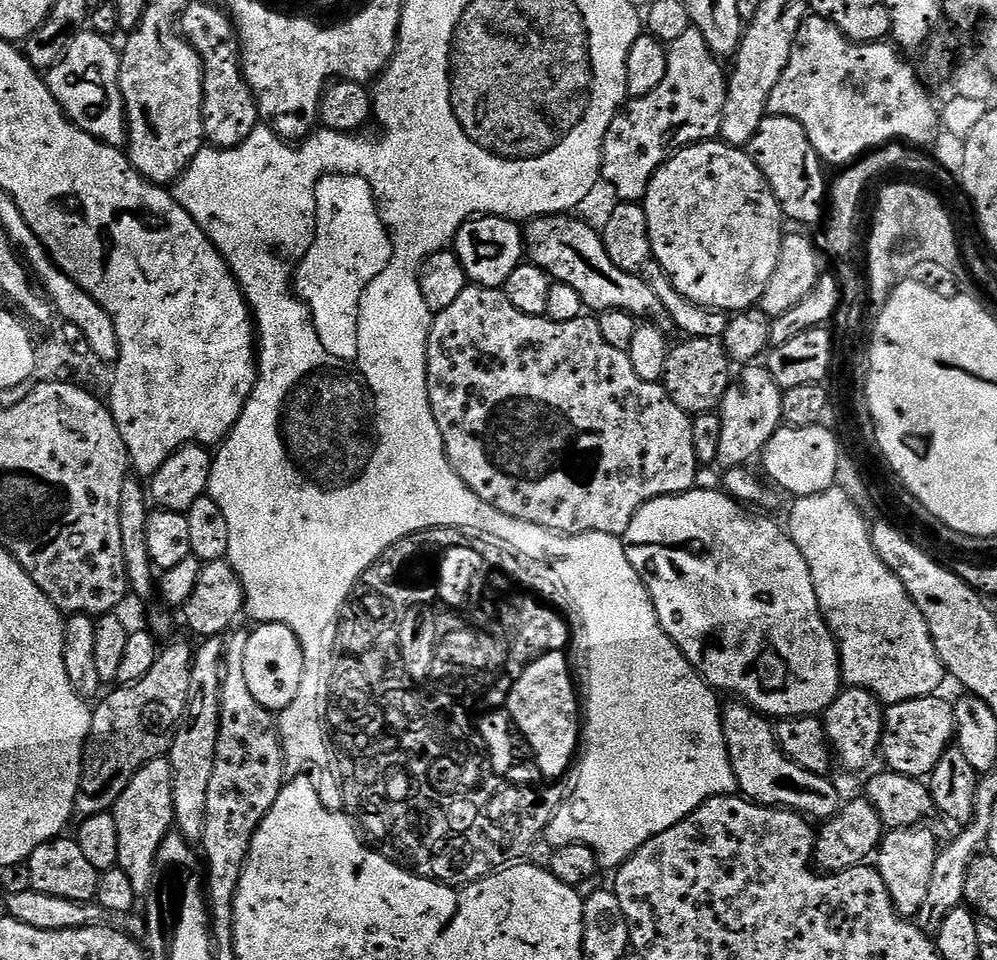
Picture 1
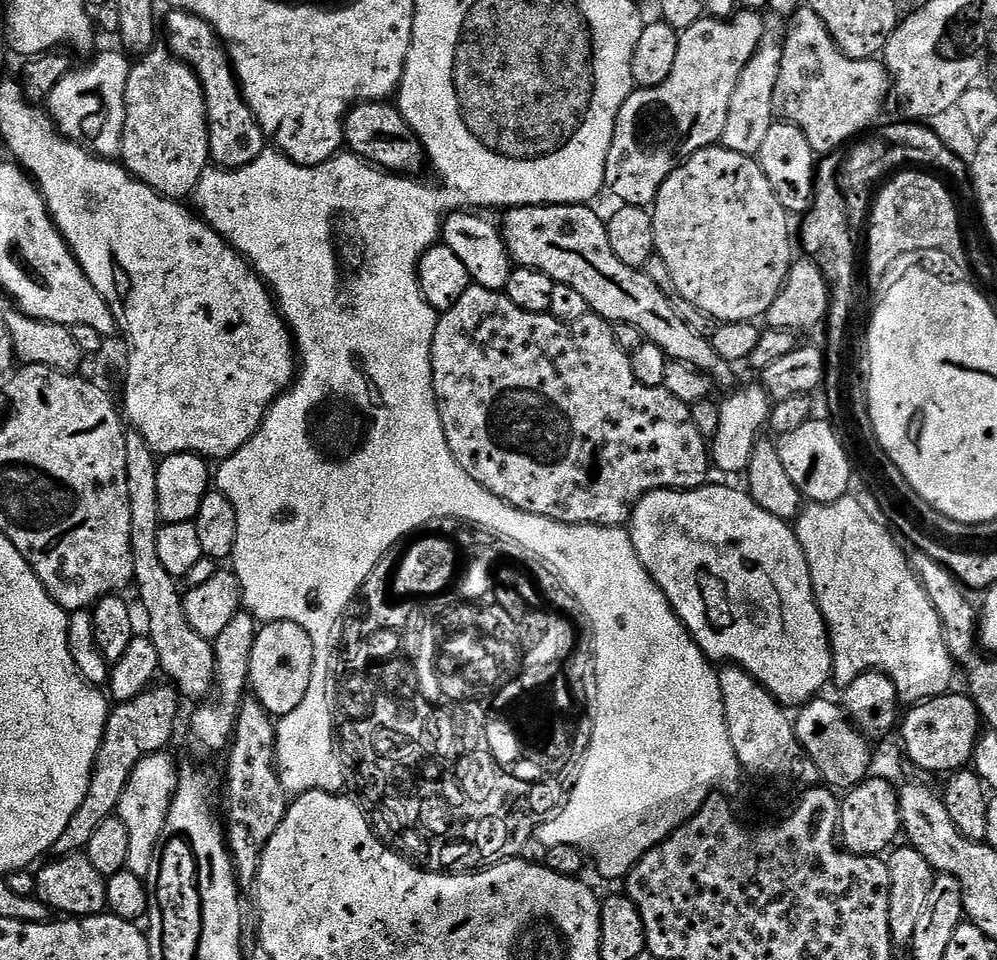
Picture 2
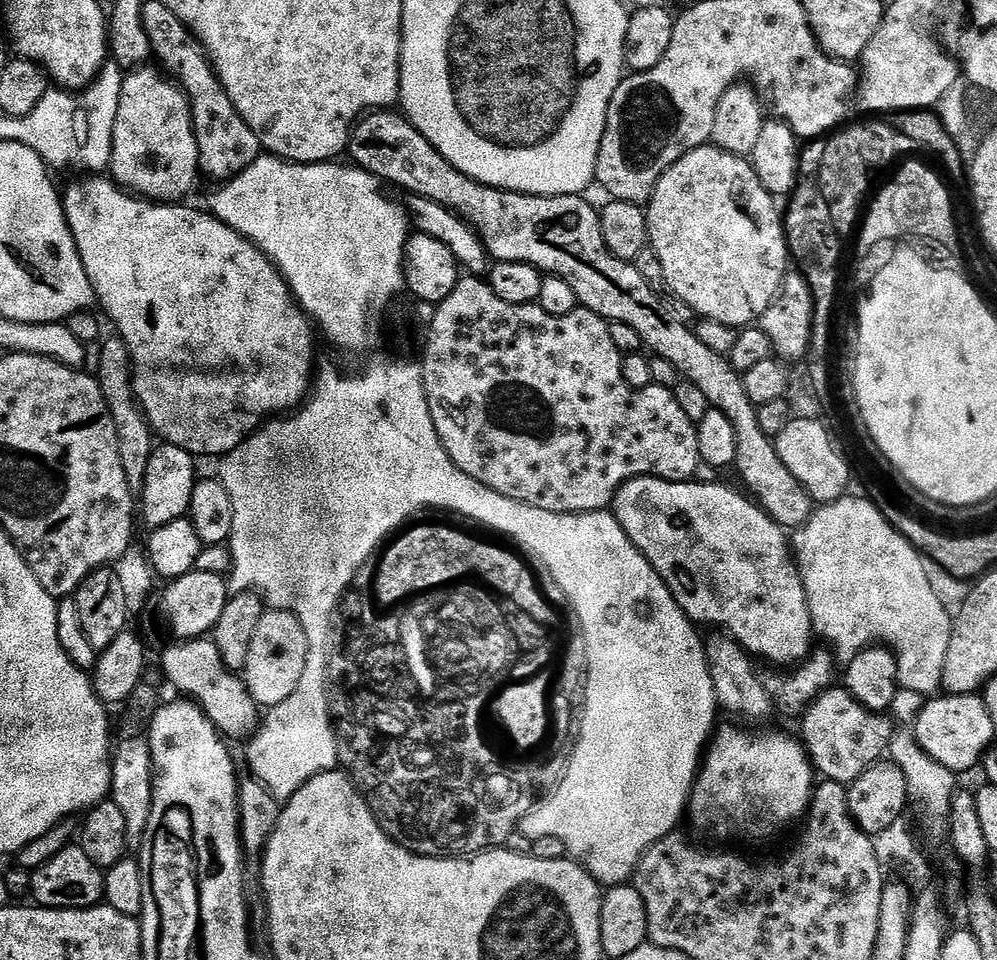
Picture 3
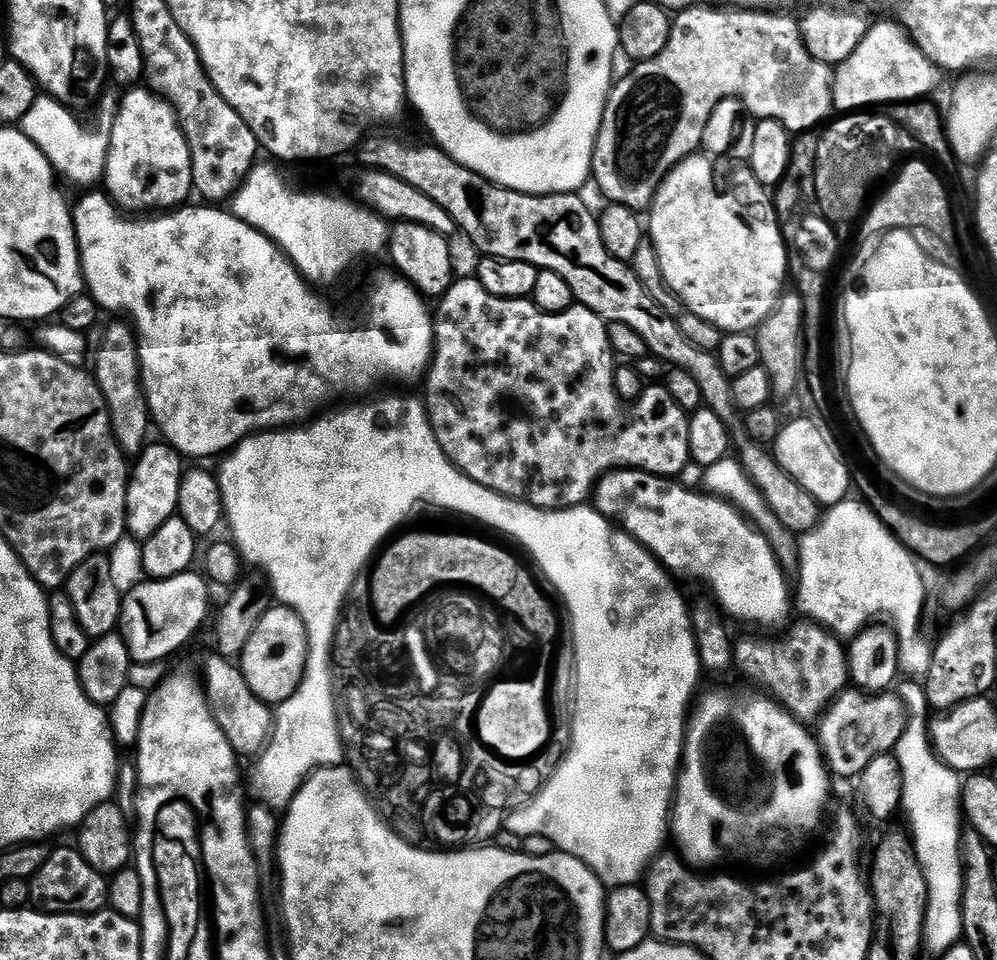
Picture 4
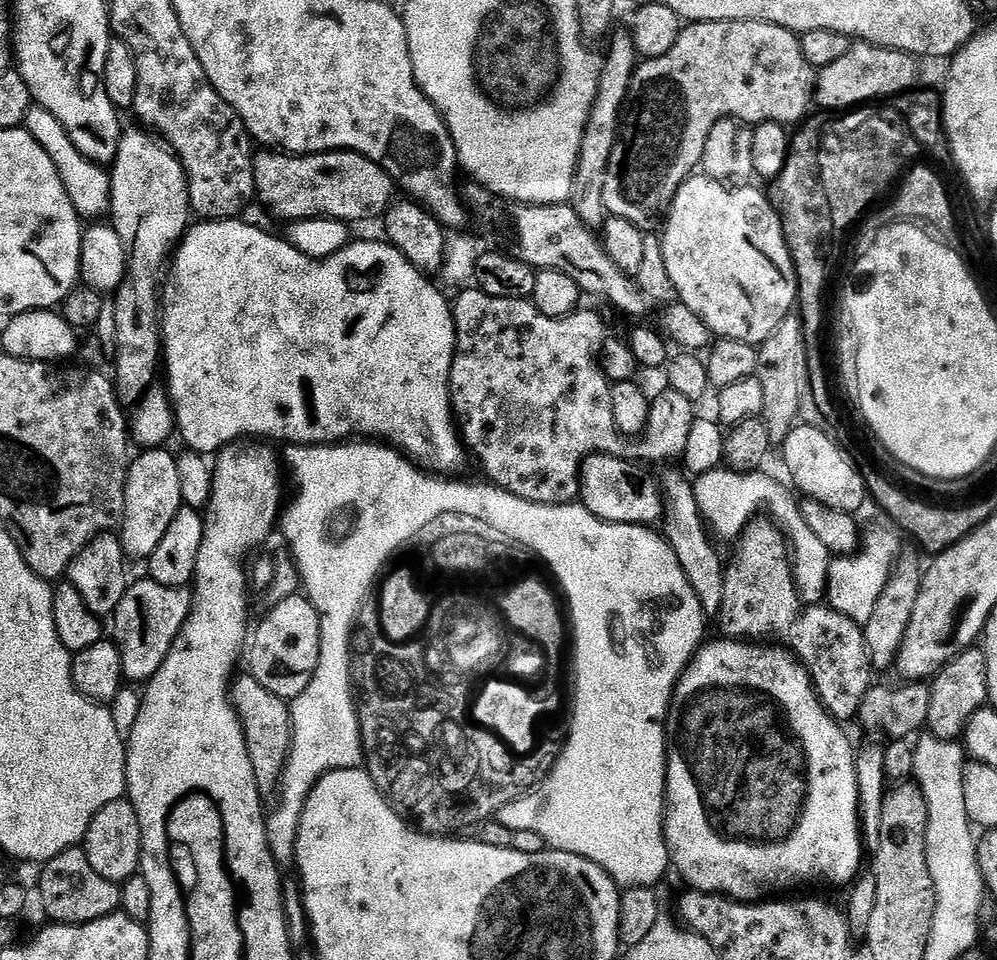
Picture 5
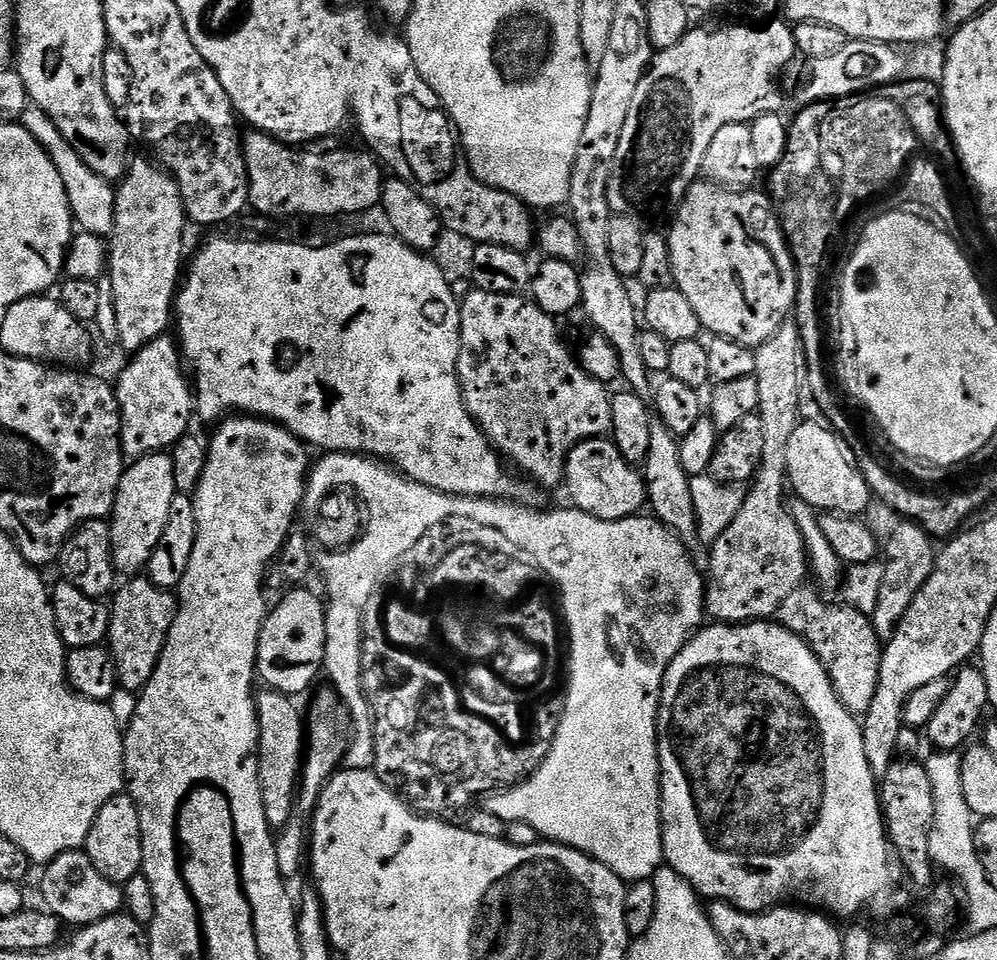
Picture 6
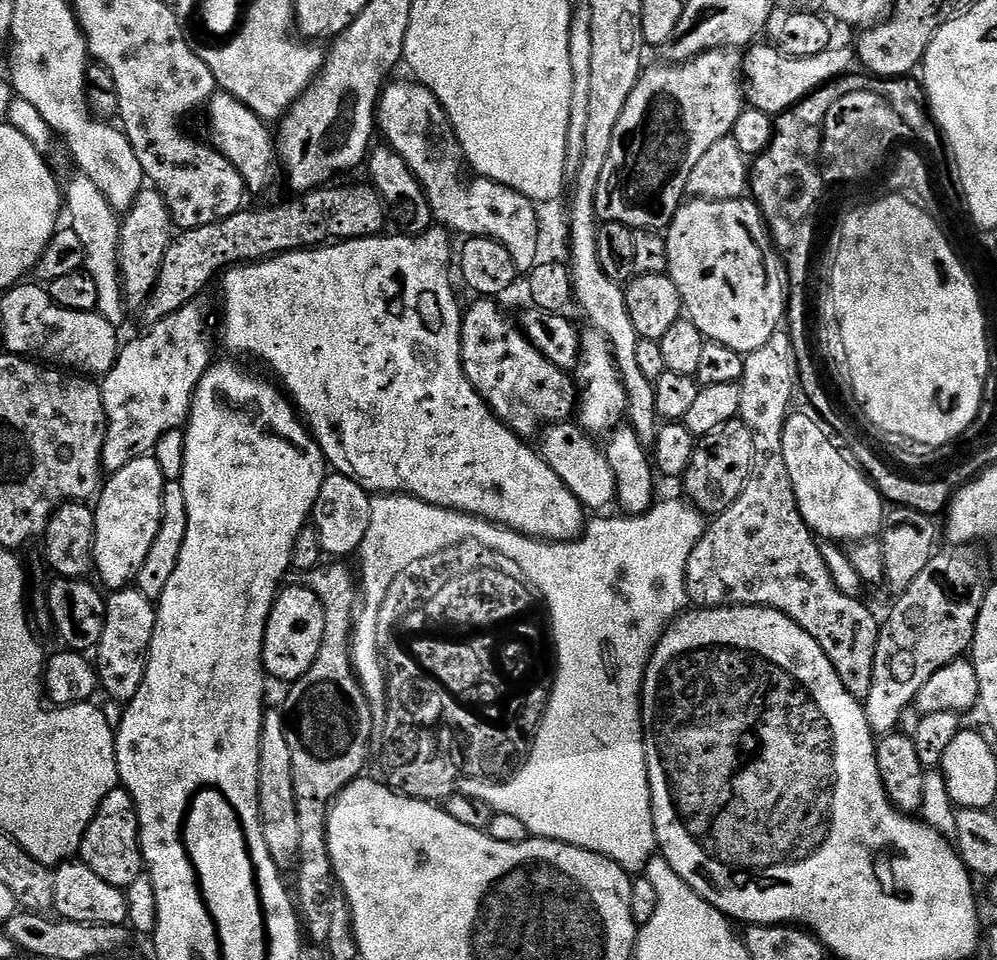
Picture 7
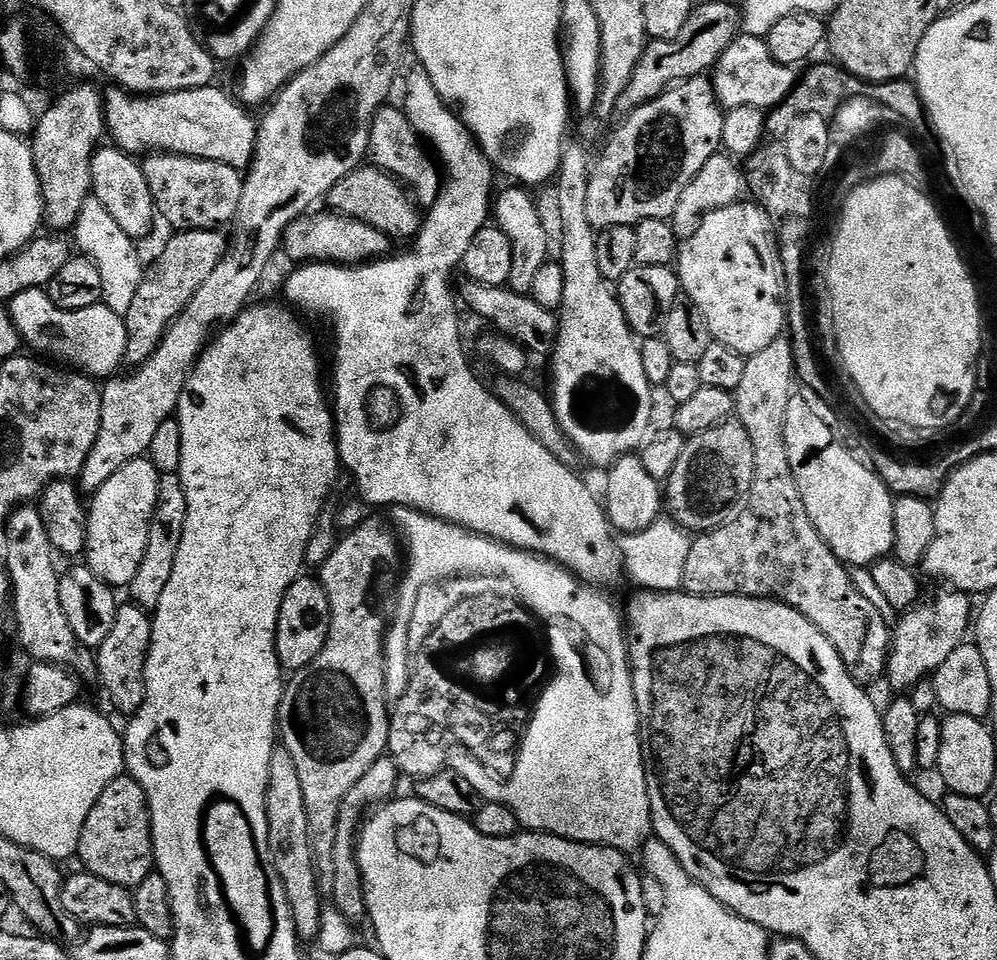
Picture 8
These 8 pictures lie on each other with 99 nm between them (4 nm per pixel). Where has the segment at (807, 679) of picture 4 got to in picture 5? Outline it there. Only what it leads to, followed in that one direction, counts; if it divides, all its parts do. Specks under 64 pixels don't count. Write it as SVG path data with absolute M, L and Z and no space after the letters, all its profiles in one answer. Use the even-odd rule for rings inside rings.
M761 518L753 519L752 522L745 528L742 536L739 537L736 553L732 556L732 564L727 565L724 574L724 593L722 594L722 606L720 607L720 614L718 617L718 623L725 637L730 640L739 640L741 642L771 642L776 646L783 646L799 663L802 665L804 672L808 674L811 681L811 687L814 689L819 701L824 706L825 712L837 722L845 722L857 715L860 709L860 700L867 694L867 690L873 683L873 673L870 671L870 665L868 663L868 655L866 654L866 646L864 645L864 634L861 625L854 623L850 618L846 618L842 614L838 614L834 609L821 606L820 604L809 604L805 606L801 603L799 594L796 592L796 585L793 581L793 569L790 565L790 556L786 551L786 538L781 532L779 527L776 527L769 519L760 520Z

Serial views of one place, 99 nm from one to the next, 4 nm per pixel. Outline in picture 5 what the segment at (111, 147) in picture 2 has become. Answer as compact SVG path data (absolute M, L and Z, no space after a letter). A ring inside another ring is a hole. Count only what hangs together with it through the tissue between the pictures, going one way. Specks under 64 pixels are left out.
M32 107L26 114L23 127L27 128L30 135L38 142L38 146L42 146L42 150L46 150L46 154L50 154L50 162L54 162L54 166L66 186L66 194L77 214L81 218L103 217L100 215L105 215L110 206L109 173L95 160L86 158L80 153L78 146L74 146L74 142L70 142L70 134L66 134L62 122L58 122L58 118L54 118L54 114L50 114L45 108Z

